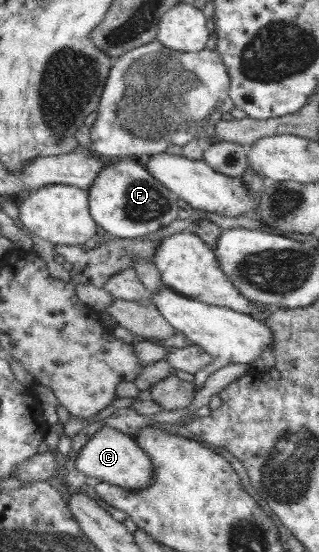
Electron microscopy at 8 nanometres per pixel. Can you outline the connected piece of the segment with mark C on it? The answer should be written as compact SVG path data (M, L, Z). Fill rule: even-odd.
M108 425L97 430L87 441L74 462L76 468L87 477L97 477L103 482L127 490L145 489L154 482L151 458L141 449L134 438Z

